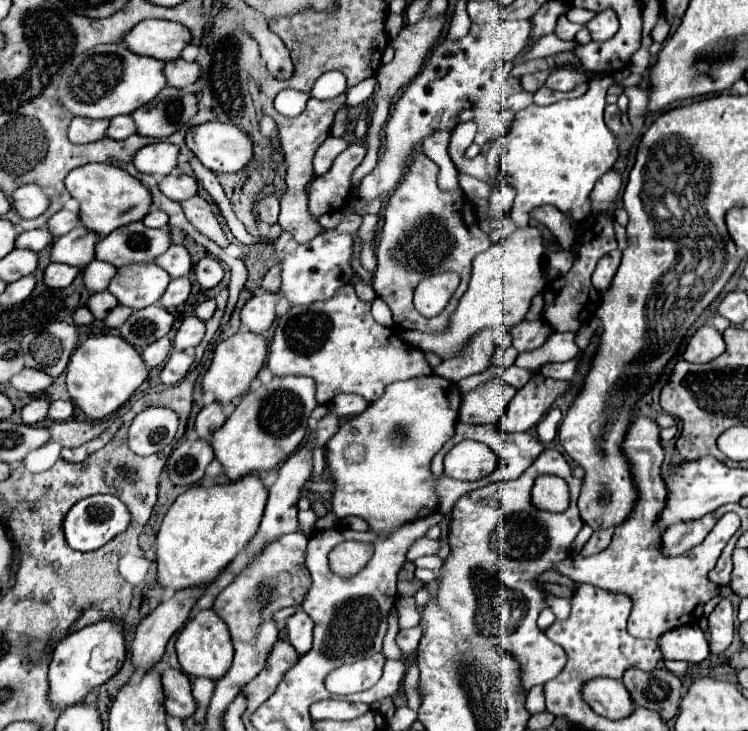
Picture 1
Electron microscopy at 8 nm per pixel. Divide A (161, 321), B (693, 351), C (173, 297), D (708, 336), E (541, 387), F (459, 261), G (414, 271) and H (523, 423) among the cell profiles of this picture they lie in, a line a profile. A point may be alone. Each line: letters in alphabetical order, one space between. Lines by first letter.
A
B D
C
E H
F G

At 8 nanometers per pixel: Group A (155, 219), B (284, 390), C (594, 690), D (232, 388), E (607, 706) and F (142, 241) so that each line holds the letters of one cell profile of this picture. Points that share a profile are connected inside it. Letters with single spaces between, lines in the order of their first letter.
A
B
C E
D
F

